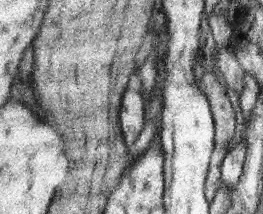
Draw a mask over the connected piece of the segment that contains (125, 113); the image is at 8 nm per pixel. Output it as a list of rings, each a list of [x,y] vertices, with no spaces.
[[[126,89],[123,93],[121,109],[119,112],[119,122],[123,131],[123,138],[127,149],[138,139],[138,134],[144,124],[144,102],[141,92],[132,89]]]

